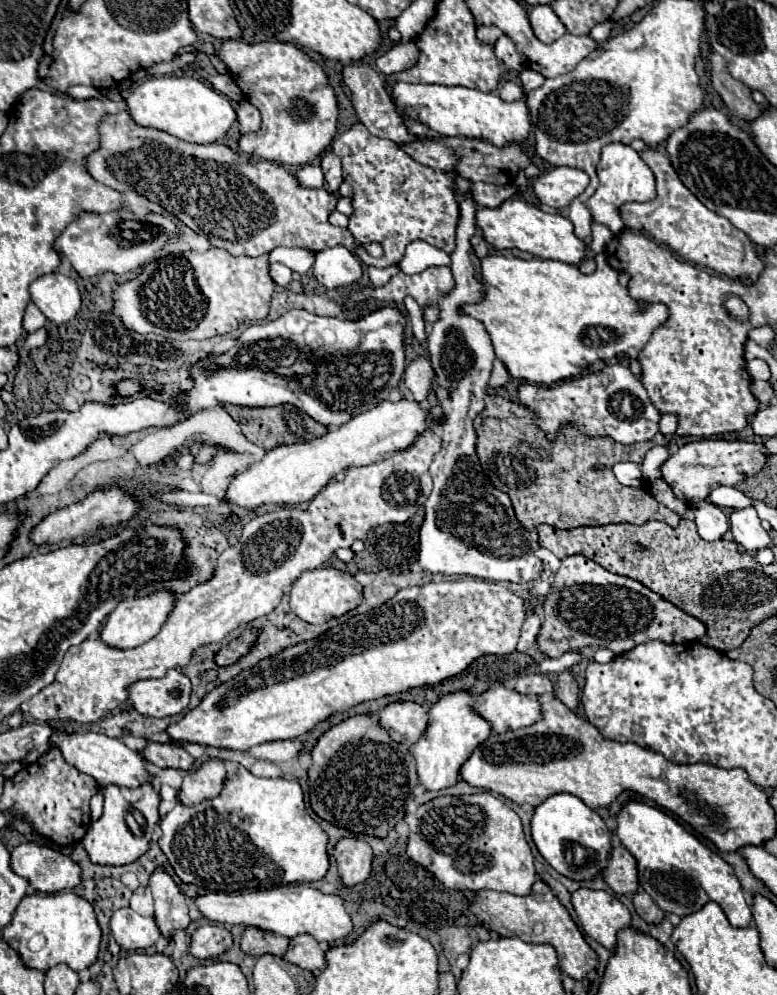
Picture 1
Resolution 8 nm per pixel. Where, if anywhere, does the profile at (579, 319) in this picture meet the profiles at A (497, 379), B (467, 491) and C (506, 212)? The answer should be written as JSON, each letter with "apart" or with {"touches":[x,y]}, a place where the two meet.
{"A":{"touches":[504,366]},"B":{"touches":[478,303]},"C":{"touches":[556,260]}}

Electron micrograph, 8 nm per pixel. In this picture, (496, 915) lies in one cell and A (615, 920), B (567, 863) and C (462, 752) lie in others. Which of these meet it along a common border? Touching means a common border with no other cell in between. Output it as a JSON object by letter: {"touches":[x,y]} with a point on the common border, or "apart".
{"A":{"touches":[580,927]},"B":"apart","C":"apart"}

